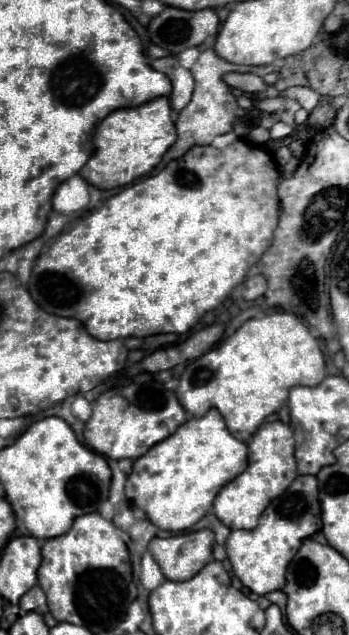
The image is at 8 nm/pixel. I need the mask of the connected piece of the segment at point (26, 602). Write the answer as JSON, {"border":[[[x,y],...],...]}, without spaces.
{"border":[[[38,586],[30,588],[30,592],[26,592],[26,594],[20,598],[20,608],[26,610],[26,612],[46,614],[46,612],[48,612],[48,606],[46,606],[46,596],[44,596],[42,588],[38,588]]]}

